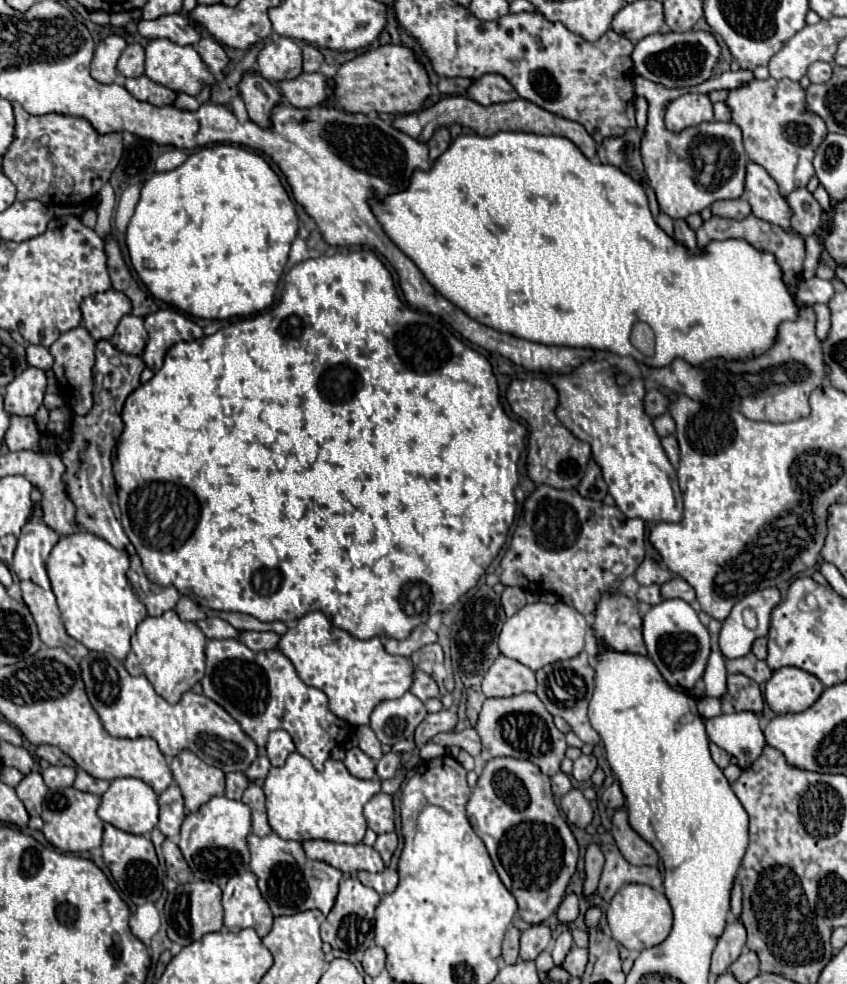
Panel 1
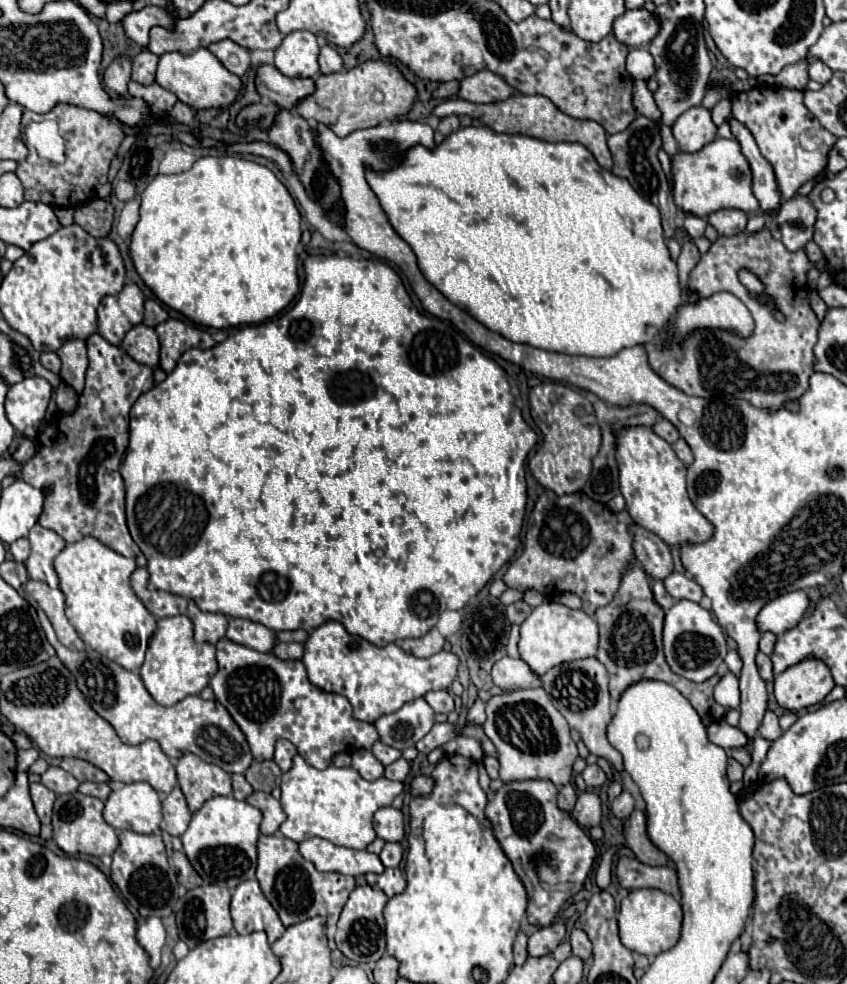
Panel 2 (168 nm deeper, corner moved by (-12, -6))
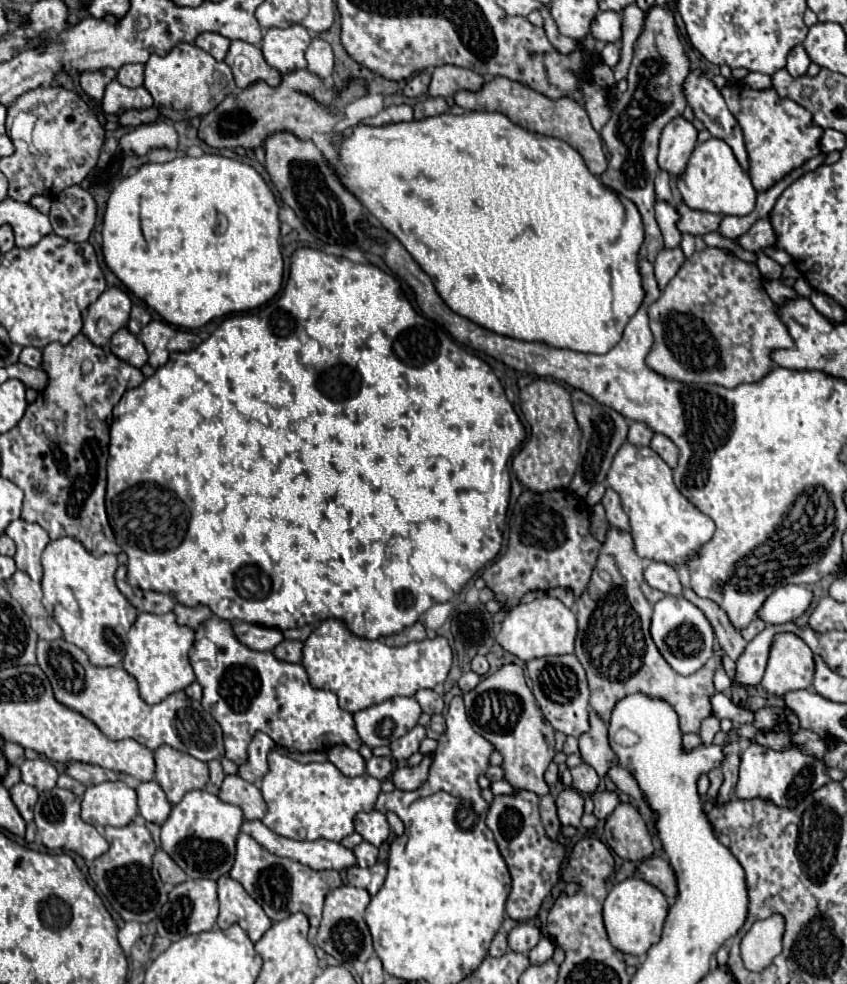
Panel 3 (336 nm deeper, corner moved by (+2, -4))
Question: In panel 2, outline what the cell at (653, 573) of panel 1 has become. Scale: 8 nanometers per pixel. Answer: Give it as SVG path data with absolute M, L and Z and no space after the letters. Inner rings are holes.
M633 525L633 549L637 563L643 567L643 571L651 579L663 581L667 575L673 573L673 559L669 553L669 547L651 531L643 529L641 525Z

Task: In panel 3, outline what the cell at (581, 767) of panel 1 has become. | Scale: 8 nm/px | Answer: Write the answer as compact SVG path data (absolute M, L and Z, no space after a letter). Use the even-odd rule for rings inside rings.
M587 763L573 767L571 775L573 775L573 789L579 793L593 793L599 785L599 775Z

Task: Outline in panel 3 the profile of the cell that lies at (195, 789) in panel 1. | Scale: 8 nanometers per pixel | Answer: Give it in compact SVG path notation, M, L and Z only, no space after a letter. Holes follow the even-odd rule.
M161 745L155 751L155 781L165 791L167 801L175 805L187 791L205 789L209 769L203 761L191 757L189 753Z

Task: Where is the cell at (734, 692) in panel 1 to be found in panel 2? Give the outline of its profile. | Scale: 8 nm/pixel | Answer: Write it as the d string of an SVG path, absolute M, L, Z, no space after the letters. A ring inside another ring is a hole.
M767 711L763 721L761 721L761 727L759 727L759 733L765 737L765 739L771 739L775 741L779 735L781 735L781 727L779 727L779 717L773 713L773 711Z

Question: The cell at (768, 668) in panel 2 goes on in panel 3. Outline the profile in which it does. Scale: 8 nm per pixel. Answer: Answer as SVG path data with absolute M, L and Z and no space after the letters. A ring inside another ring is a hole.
M685 587L683 589L683 597L689 599L689 601L693 601L693 605L697 605L705 613L705 617L709 617L709 623L713 625L713 629L717 633L719 645L727 651L727 655L733 661L737 661L737 657L743 653L747 641L741 637L739 629L735 629L735 625L729 621L727 613L717 603L699 597L691 587Z

